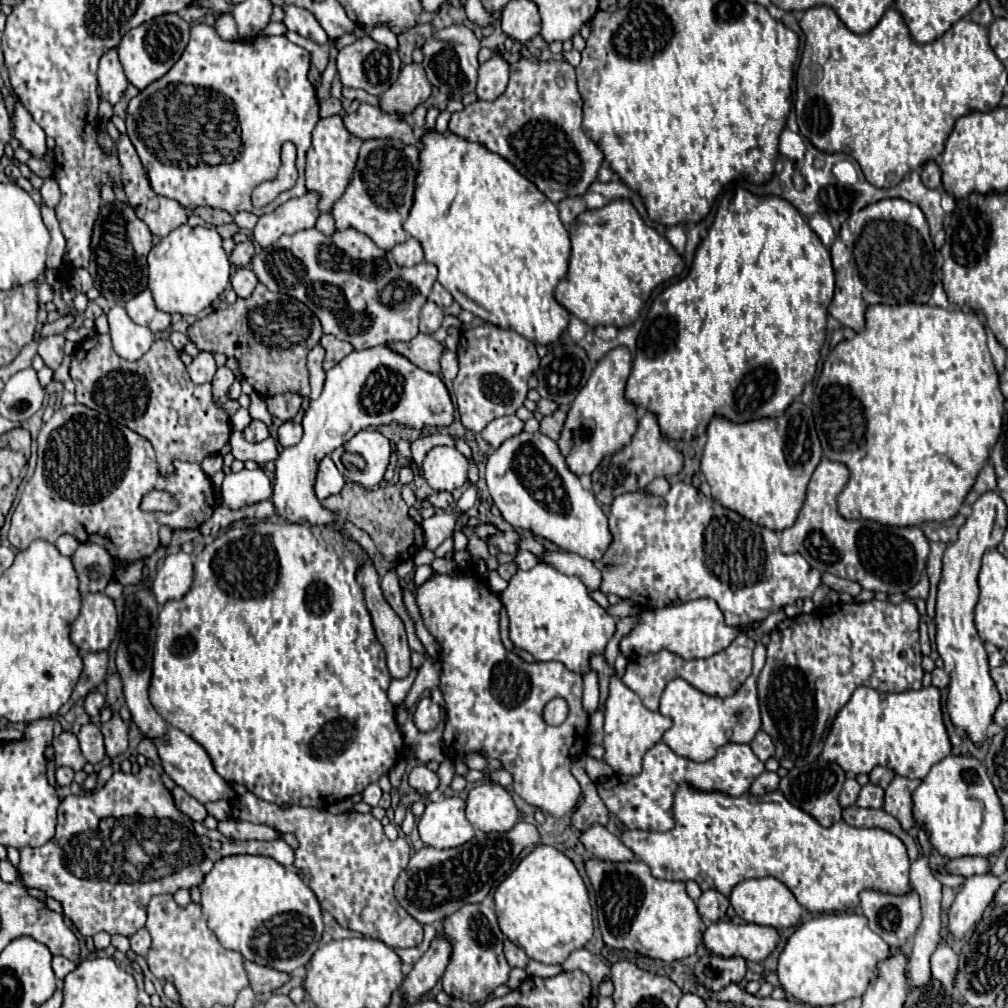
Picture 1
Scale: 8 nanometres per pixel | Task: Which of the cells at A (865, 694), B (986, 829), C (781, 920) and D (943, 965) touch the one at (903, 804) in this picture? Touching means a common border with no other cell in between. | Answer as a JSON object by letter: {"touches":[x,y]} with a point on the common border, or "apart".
{"A":{"touches":[908,777]},"B":{"touches":[913,802]},"C":"apart","D":"apart"}

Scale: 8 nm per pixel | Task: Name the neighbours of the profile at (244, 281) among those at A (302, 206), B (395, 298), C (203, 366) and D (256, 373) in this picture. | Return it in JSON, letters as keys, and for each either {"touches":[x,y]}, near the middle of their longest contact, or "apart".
{"A":"apart","B":{"touches":[254,273]},"C":"apart","D":{"touches":[248,295]}}

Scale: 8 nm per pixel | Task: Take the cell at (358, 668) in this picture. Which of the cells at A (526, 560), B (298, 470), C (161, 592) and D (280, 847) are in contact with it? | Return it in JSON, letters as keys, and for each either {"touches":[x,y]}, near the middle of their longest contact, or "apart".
{"A":"apart","B":{"touches":[313,524]},"C":{"touches":[190,587]},"D":"apart"}

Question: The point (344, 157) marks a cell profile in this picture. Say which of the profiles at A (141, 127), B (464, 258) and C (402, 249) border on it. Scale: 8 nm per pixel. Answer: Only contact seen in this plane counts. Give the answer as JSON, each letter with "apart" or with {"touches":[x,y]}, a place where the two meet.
{"A":{"touches":[305,154]},"B":"apart","C":"apart"}

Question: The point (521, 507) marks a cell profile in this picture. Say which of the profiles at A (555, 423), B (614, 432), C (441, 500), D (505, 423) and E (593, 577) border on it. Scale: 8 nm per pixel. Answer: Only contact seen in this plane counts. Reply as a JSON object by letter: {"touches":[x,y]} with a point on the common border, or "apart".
{"A":{"touches":[547,435]},"B":{"touches":[564,460]},"C":"apart","D":{"touches":[507,439]},"E":{"touches":[577,555]}}

